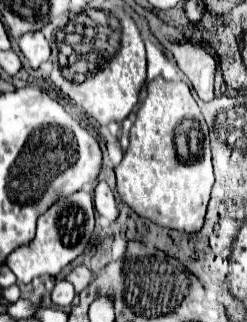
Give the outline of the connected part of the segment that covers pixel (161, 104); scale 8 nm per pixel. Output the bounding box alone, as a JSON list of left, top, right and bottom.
[115,78,213,234]

